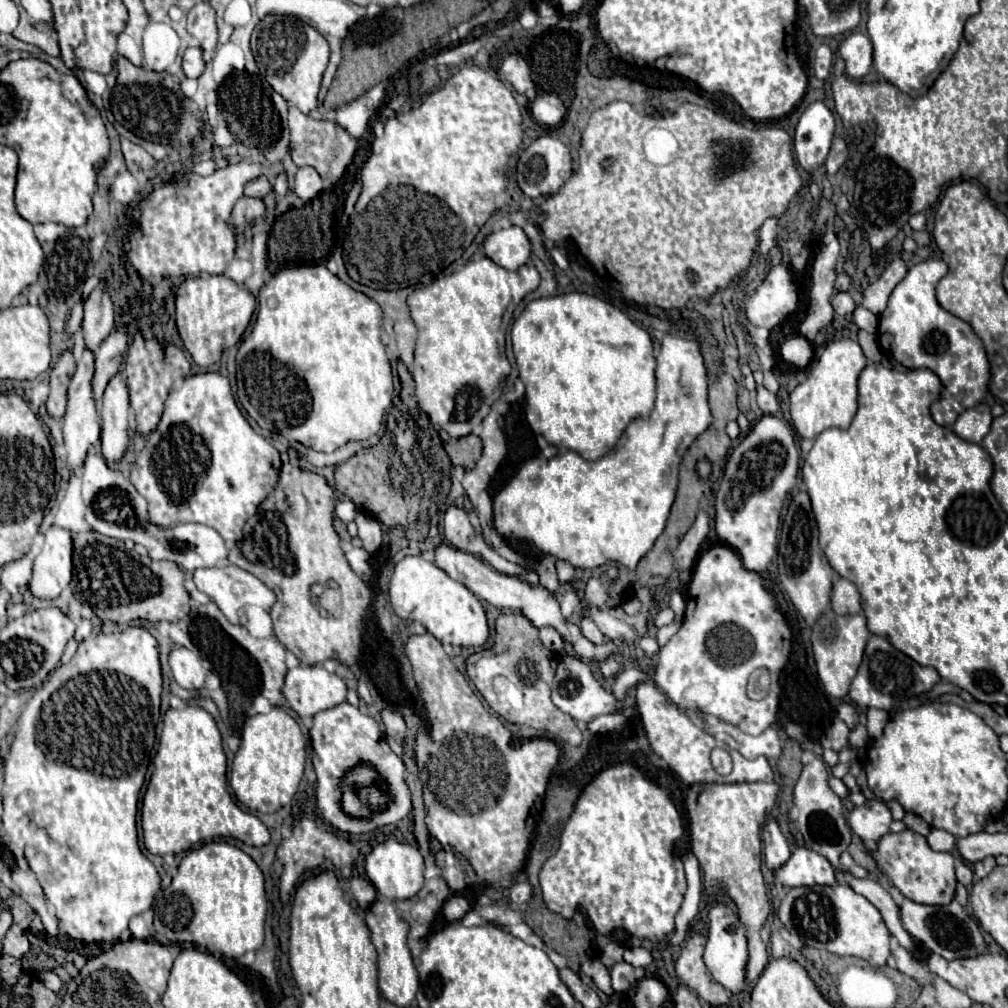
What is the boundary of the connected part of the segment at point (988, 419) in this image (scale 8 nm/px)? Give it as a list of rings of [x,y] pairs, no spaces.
[[[978,404],[966,412],[962,412],[958,416],[958,420],[954,422],[954,432],[974,444],[980,444],[984,440],[984,436],[988,434],[992,424],[992,414],[990,414],[990,406],[988,404]]]

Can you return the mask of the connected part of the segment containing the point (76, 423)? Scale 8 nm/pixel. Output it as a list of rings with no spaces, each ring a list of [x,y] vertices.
[[[84,348],[80,358],[76,360],[76,374],[70,380],[68,388],[68,408],[62,424],[64,432],[64,446],[68,452],[68,468],[74,472],[84,464],[84,456],[92,444],[92,440],[100,438],[100,424],[98,424],[98,414],[96,414],[96,402],[92,398],[92,376],[94,376],[94,354]]]

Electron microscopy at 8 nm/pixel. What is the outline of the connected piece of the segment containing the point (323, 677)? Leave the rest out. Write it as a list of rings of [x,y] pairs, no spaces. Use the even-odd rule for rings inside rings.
[[[296,666],[288,670],[282,694],[300,718],[312,718],[324,708],[346,700],[346,684],[320,666]]]

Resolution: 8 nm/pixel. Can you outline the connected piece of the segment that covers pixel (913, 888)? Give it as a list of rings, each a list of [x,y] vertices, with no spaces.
[[[904,830],[900,834],[888,834],[884,836],[884,840],[880,840],[878,844],[878,864],[880,868],[890,876],[892,884],[910,900],[918,902],[918,904],[930,904],[930,906],[944,906],[950,904],[954,898],[954,888],[956,888],[956,876],[954,876],[954,856],[948,852],[934,852],[928,844],[926,838],[912,832],[912,830]]]

